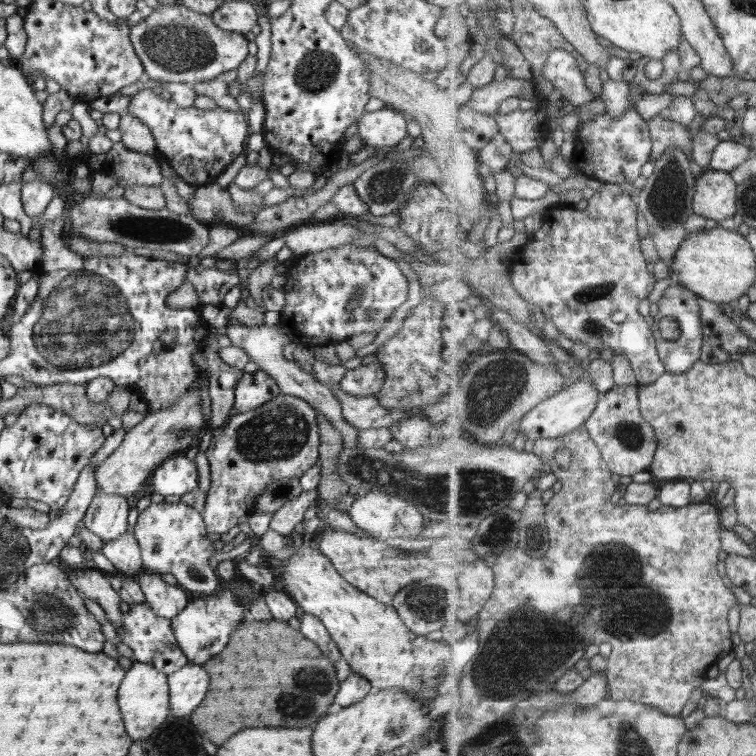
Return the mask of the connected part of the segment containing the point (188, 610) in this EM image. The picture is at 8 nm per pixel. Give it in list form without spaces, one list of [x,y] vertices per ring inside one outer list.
[[[232,588],[220,589],[216,594],[210,596],[192,595],[186,608],[171,619],[172,631],[176,635],[178,646],[188,658],[189,663],[203,665],[226,648],[226,644],[230,642],[230,634],[234,630],[238,630],[240,622],[247,618],[248,603],[240,600],[242,597],[236,596]]]

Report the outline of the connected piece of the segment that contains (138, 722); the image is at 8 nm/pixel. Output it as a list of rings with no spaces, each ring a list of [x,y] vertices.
[[[134,661],[122,678],[122,686],[118,690],[118,702],[120,702],[120,710],[122,710],[130,738],[136,742],[145,741],[172,715],[167,674],[158,671],[154,665]]]

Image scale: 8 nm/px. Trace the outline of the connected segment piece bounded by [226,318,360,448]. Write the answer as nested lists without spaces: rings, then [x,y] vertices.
[[[233,318],[226,324],[227,336],[237,348],[246,350],[250,356],[250,360],[254,361],[258,368],[274,377],[276,384],[282,393],[292,395],[306,401],[313,409],[320,410],[324,416],[328,416],[328,420],[332,422],[332,426],[338,428],[338,432],[343,436],[343,448],[357,448],[358,446],[358,427],[354,427],[346,421],[346,417],[342,415],[342,403],[338,401],[338,397],[334,395],[332,389],[321,382],[318,382],[312,374],[306,373],[294,361],[289,362],[282,354],[284,345],[290,342],[289,335],[284,334],[284,330],[280,326],[244,326],[240,321]]]

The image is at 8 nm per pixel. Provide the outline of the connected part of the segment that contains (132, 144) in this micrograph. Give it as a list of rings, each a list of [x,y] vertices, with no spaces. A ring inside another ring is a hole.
[[[130,112],[120,114],[119,129],[121,130],[121,143],[128,148],[142,152],[142,154],[158,155],[157,146],[150,128],[140,122],[138,118],[130,116]]]

